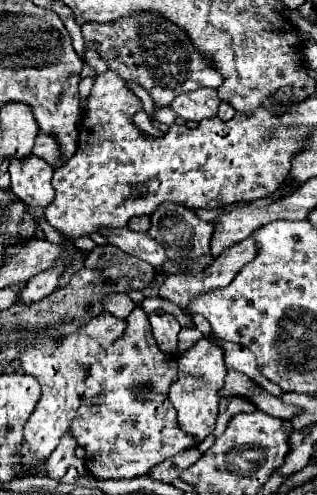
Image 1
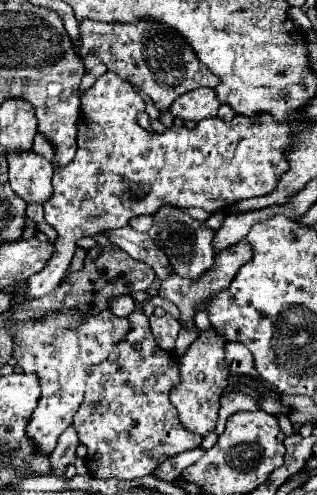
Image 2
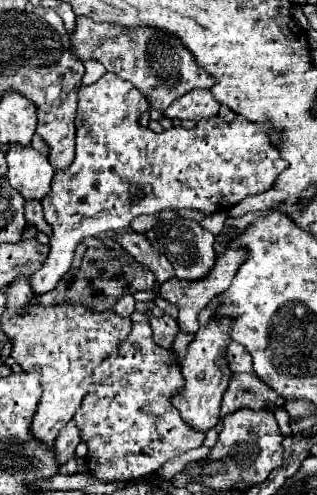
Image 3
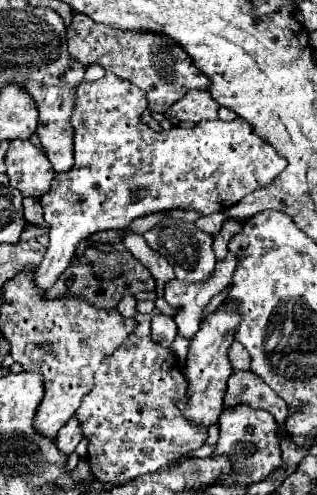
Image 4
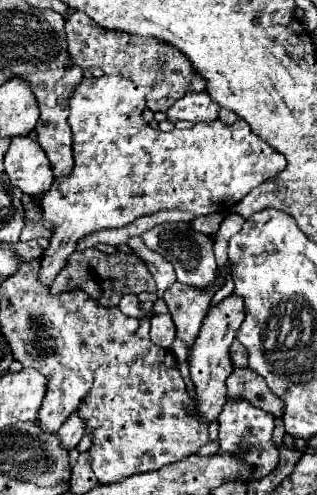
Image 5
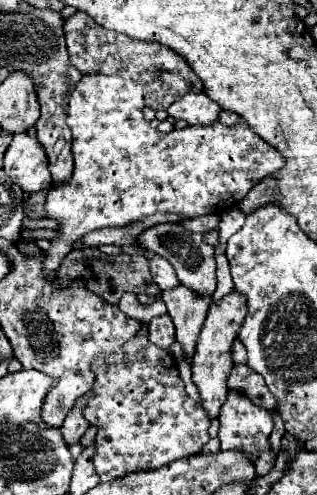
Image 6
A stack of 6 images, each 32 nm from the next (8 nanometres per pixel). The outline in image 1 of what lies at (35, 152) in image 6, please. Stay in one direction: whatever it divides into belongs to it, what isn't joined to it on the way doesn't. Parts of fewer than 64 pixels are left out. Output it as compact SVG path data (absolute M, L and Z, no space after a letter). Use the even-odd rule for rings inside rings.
M28 156L26 160L10 160L10 176L12 176L12 192L28 206L46 208L54 200L52 188L52 166L38 158Z

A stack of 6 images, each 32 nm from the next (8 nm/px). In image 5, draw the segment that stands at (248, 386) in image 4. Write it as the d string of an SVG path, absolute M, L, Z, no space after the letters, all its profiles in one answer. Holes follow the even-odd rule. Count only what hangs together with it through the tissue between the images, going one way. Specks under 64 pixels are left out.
M234 368L228 378L228 400L248 400L256 408L268 410L276 418L282 418L284 402L264 384L264 380L250 368Z

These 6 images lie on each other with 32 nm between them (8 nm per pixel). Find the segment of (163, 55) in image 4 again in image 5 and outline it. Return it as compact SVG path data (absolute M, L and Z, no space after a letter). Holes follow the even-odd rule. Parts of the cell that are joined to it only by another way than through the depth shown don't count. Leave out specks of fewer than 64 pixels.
M74 12L66 20L66 40L72 62L86 72L92 66L98 66L104 70L104 74L120 74L128 80L134 80L134 84L148 88L146 102L152 112L166 112L168 106L180 100L186 92L206 90L206 80L188 64L188 58L182 52L176 52L176 48L172 48L172 44L100 28L84 12Z

